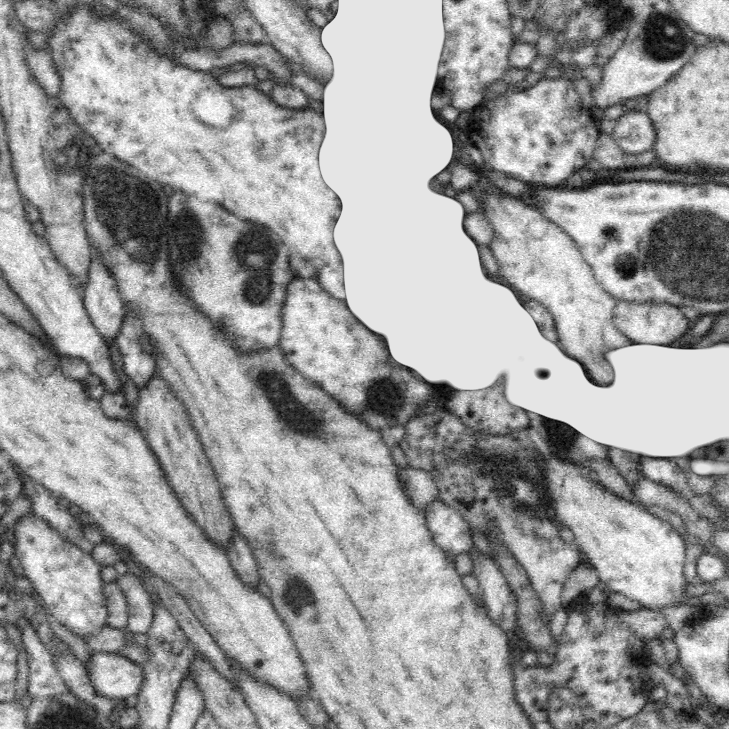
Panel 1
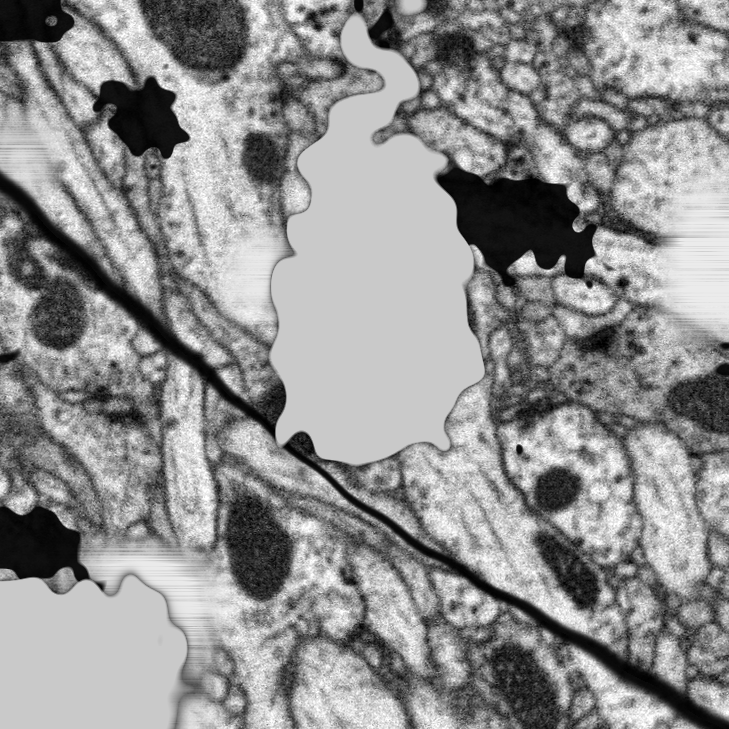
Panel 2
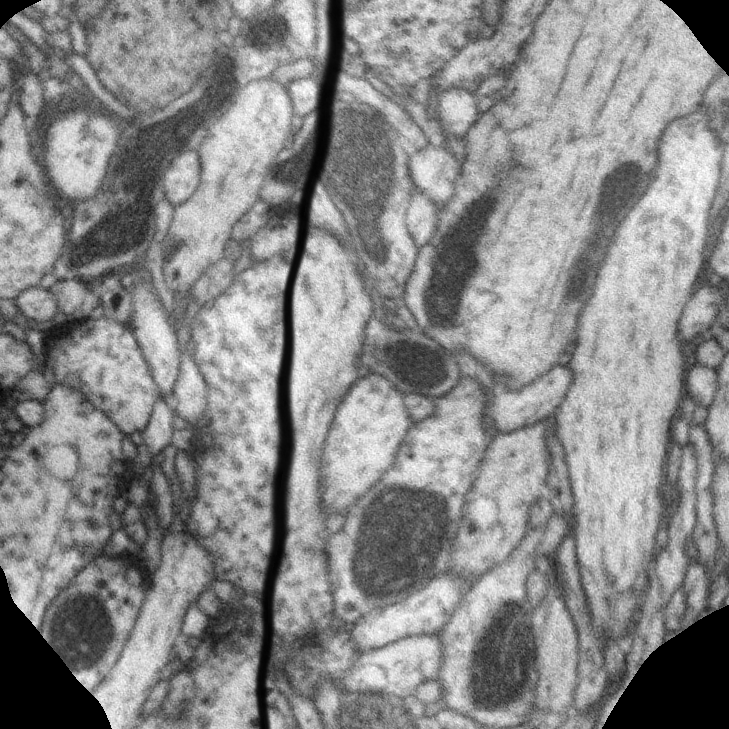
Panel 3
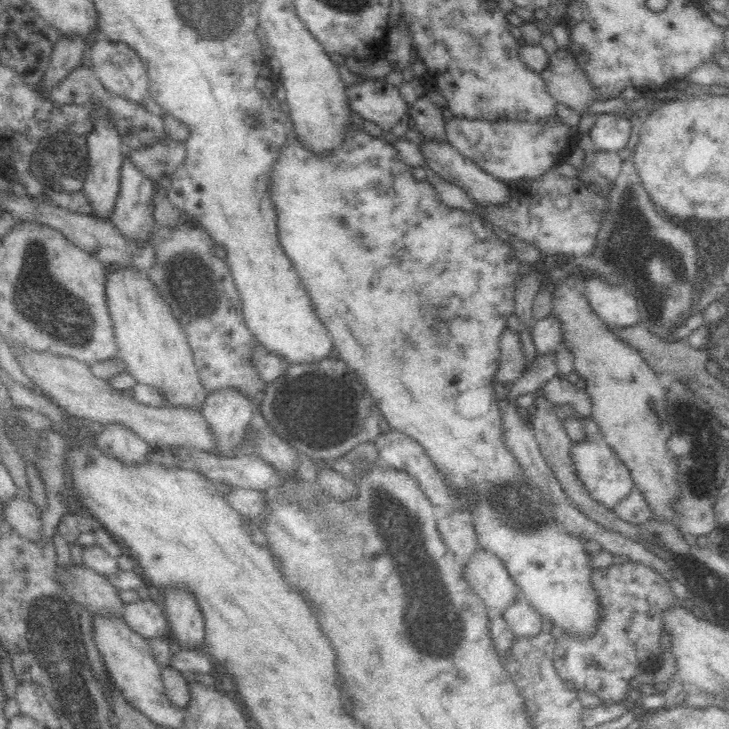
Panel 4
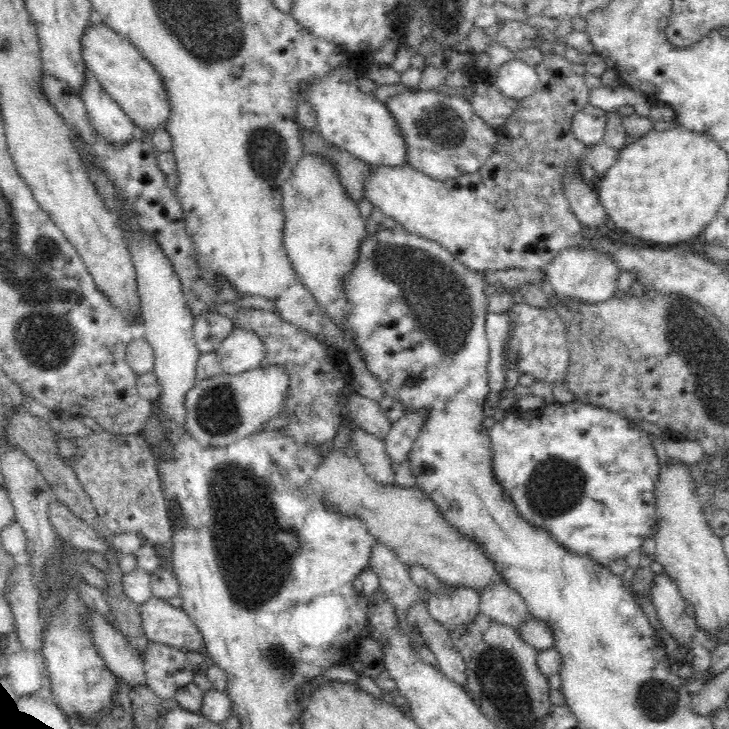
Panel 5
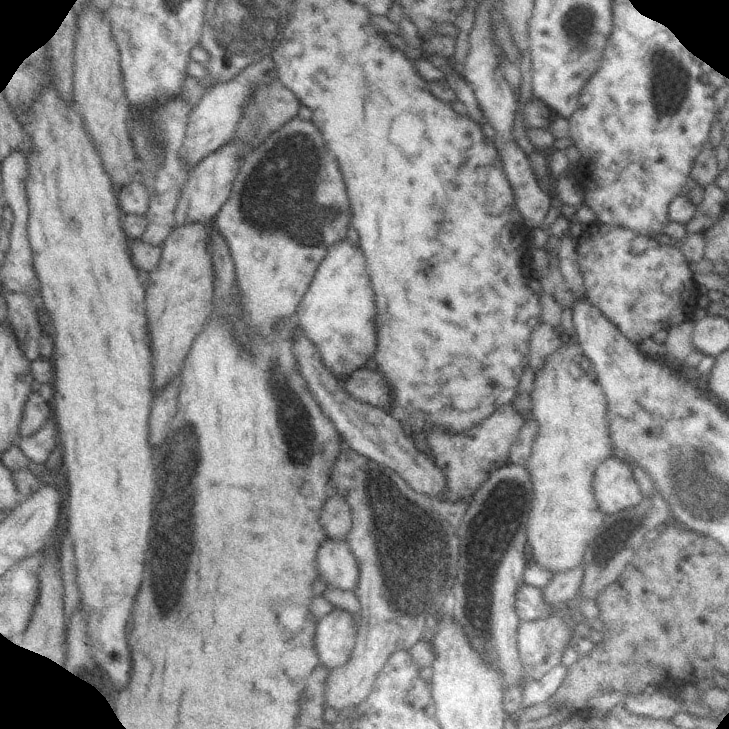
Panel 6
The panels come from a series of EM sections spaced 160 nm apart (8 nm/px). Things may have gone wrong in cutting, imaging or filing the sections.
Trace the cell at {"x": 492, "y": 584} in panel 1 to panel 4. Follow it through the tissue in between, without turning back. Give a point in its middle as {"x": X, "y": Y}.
{"x": 525, "y": 622}

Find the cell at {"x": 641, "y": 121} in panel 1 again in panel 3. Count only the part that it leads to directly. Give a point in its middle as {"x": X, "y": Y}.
{"x": 38, "y": 304}

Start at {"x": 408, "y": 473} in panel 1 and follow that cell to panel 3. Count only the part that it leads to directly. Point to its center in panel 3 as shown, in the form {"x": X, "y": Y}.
{"x": 421, "y": 222}

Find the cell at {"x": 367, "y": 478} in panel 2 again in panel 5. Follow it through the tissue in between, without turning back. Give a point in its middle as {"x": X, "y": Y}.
{"x": 404, "y": 432}

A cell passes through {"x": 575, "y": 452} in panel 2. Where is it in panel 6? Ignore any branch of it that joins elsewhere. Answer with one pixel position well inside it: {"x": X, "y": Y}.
{"x": 529, "y": 605}

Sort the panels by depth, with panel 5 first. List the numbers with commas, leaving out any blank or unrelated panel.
5, 2, 4, 3, 6, 1

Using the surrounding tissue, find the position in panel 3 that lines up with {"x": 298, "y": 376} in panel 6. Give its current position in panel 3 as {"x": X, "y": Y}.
{"x": 424, "y": 366}

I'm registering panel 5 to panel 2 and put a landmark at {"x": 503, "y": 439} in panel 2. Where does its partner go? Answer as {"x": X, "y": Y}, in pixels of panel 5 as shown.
{"x": 507, "y": 434}

